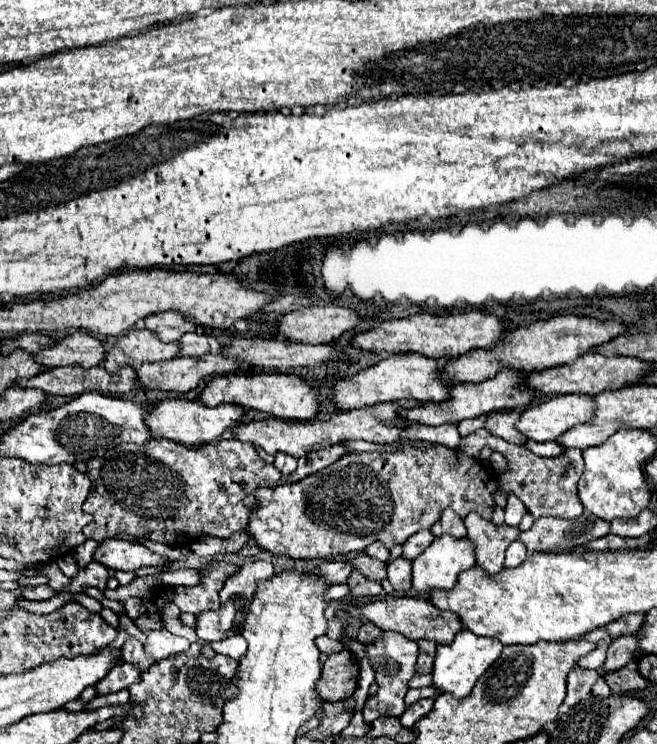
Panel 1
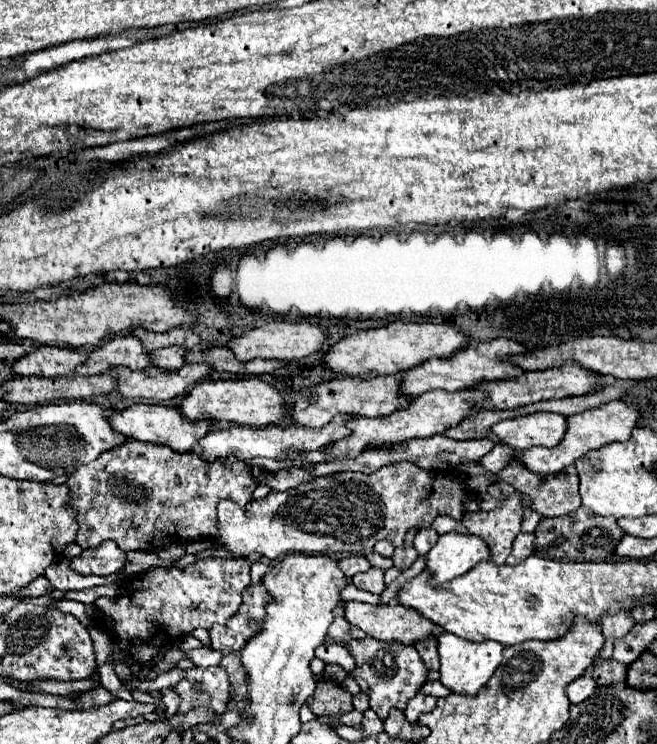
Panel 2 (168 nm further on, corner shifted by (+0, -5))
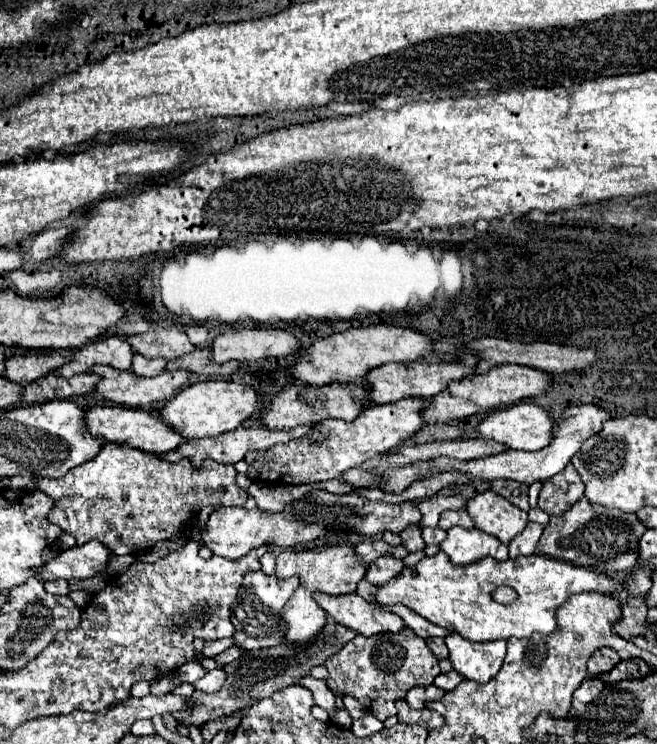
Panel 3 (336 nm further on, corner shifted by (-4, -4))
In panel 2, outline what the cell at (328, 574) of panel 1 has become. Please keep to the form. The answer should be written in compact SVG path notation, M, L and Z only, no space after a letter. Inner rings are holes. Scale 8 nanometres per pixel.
M353 555L353 557L345 557L345 559L341 559L341 561L339 561L339 567L343 569L343 573L345 573L349 579L351 579L353 575L361 573L361 571L371 569L371 565L369 565L369 561L367 561L367 557L365 557L365 555Z

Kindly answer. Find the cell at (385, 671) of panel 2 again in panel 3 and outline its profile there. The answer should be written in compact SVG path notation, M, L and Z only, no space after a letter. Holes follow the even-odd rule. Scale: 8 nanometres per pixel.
M403 628L397 634L389 632L369 638L357 634L337 654L327 658L325 666L329 670L329 688L333 692L337 688L347 696L357 698L381 722L395 714L395 700L405 698L405 694L415 686L433 684L435 676L441 672L439 662L427 648L425 640L409 628Z

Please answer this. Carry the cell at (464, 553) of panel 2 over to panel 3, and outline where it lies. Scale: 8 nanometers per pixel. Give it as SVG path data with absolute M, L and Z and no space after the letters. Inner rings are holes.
M453 526L447 530L447 538L439 544L455 566L467 566L475 560L491 556L495 560L507 560L507 546L503 546L495 536L483 534L477 528L465 530Z

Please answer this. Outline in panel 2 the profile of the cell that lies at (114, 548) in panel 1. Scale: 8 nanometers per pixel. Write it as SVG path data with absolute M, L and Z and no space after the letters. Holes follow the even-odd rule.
M103 541L99 547L85 549L81 555L73 557L69 567L79 575L111 575L123 571L125 553L111 541Z

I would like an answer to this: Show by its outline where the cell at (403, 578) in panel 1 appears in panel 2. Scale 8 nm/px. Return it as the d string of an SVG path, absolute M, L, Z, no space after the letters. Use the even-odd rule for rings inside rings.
M403 545L397 547L395 553L393 553L395 567L399 567L401 571L405 571L405 569L407 569L415 559L417 559L417 555L419 555L419 553L417 553L415 547L411 547L411 545L409 545L409 547L403 547Z

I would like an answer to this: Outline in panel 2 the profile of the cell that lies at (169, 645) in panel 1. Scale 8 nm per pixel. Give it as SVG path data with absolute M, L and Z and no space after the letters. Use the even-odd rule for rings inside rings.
M201 647L201 649L191 649L189 653L189 659L199 665L199 667L211 667L211 665L219 665L221 659L223 659L223 653L217 653L213 651L211 647Z

